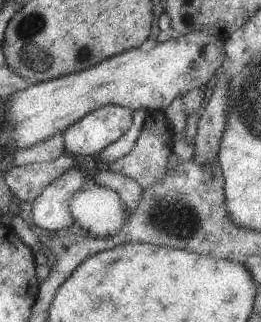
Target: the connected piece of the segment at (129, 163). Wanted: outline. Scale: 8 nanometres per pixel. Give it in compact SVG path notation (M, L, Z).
M159 111L148 115L140 131L141 133L139 133L133 148L123 157L111 161L106 169L112 173L133 179L139 185L139 188L145 189L145 187L151 187L153 181L159 181L163 177L163 173L167 171L167 157L171 152L174 133L165 116Z

